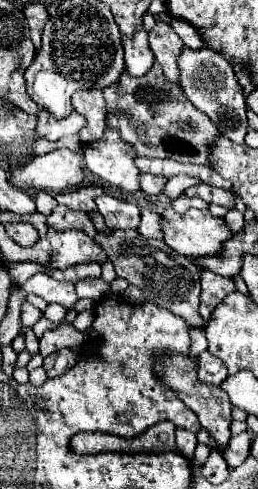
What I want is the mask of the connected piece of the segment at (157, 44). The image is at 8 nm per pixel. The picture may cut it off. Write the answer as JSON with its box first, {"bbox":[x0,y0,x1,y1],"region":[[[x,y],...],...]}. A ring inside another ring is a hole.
{"bbox":[149,24,183,82],"region":[[[155,24],[155,28],[149,34],[149,46],[157,62],[163,66],[165,76],[177,82],[179,68],[175,64],[175,58],[179,56],[179,46],[183,46],[183,40],[179,40],[179,36],[169,24]]]}

